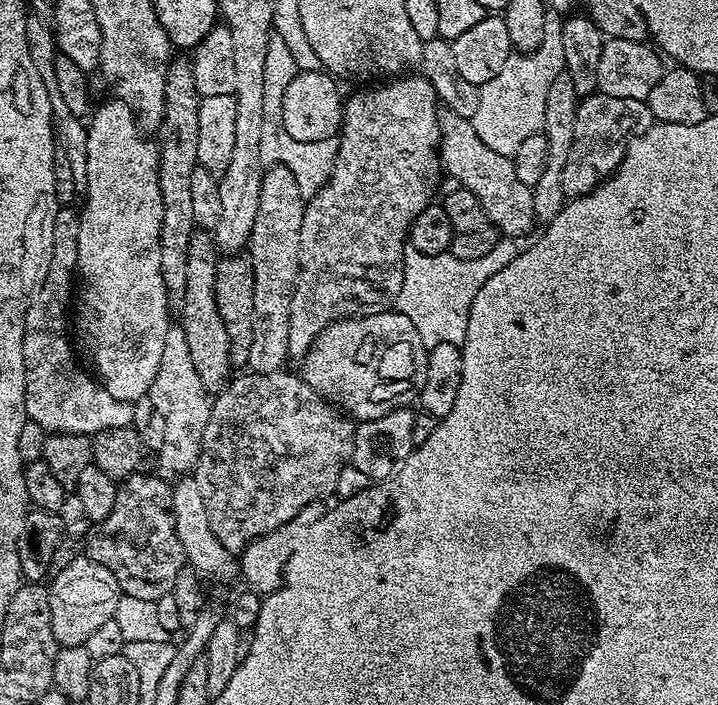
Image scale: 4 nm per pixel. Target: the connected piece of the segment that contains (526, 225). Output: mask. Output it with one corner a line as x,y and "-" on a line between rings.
447,110
440,114
440,162
445,173
456,179
461,188
470,190
482,202
489,224
493,224
504,238
521,238
538,224
534,214
532,189
522,186
518,174
514,174
511,156
490,150
474,130
471,120

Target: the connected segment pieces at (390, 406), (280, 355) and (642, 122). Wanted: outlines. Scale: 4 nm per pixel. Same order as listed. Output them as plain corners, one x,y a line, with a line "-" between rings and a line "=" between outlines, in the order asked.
389,310
369,316
335,320
316,340
298,372
319,396
336,405
353,421
359,422
382,418
382,414
393,412
398,407
399,400
396,399
399,396
404,396
407,392
415,393
426,378
427,361
428,349
425,348
422,338
418,338
414,322
410,322
410,318
406,318
406,314
399,310
=
279,166
264,173
258,218
248,239
247,255
254,270
254,338
250,338
247,367
254,372
278,372
285,367
290,330
290,298
296,289
300,269
302,218
306,197
298,190
294,174
=
597,91
591,96
583,97
576,106
574,122
574,142
570,146
570,154
566,157
566,166
562,166
562,190
565,197
575,198
593,192
603,180
607,180
626,154
626,150
643,132
653,126
652,111
647,103
638,98
610,98
610,94

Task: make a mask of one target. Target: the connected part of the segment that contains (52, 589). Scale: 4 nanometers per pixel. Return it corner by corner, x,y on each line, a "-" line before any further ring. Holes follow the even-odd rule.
78,555
65,568
59,569
47,585
50,598
50,622
54,626
57,645
77,648
102,626
102,622
113,619
115,607
122,595
118,578
106,566
94,562
89,556
-
56,576
56,577
55,577
-
53,579
53,580
52,580

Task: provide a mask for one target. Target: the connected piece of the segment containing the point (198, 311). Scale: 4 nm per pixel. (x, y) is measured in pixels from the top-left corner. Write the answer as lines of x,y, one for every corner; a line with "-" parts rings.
208,230
192,232
190,247
186,249
186,298
178,310
178,316
181,316
178,324
186,334
194,370
198,370
198,378
202,378
202,386
210,394
221,392
234,372
232,339
226,334
226,326
222,326
218,302
214,299
214,278
218,278
219,261
215,235

